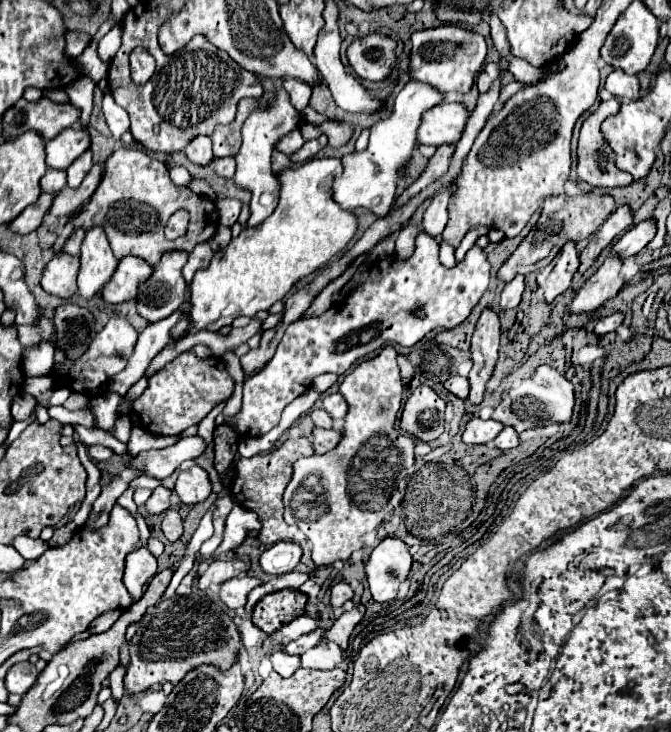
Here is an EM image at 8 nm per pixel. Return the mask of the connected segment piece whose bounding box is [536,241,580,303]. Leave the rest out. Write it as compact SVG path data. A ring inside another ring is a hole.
M570 241L560 249L560 253L554 257L554 261L548 263L536 275L536 283L544 291L544 297L548 303L552 303L558 295L562 295L570 287L570 281L572 281L574 273L578 271L578 265L580 265L580 261L576 255L576 245Z

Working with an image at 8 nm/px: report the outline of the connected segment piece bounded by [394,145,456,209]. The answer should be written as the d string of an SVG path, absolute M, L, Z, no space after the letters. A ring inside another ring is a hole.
M456 145L436 147L436 153L428 159L428 165L426 165L426 169L422 171L422 175L418 177L418 181L412 183L412 185L402 193L402 197L398 197L398 201L394 203L394 209L400 207L400 205L404 205L410 197L418 195L424 187L428 187L432 181L436 181L438 177L442 177L442 175L446 173L446 169L448 169L448 165L450 165L450 157L452 157L452 153L454 153L454 147L456 147Z

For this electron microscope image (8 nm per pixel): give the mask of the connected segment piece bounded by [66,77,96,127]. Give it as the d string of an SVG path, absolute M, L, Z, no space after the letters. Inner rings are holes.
M80 77L72 83L72 87L66 87L66 93L70 97L70 103L80 109L80 125L88 127L88 119L92 113L92 93L96 83L90 77Z

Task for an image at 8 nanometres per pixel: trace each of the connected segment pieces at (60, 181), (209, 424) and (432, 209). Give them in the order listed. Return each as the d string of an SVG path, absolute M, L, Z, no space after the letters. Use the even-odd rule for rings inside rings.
M48 169L46 175L40 179L40 187L46 193L60 193L64 185L66 185L66 171Z
M226 401L221 402L217 406L200 421L200 425L198 425L198 435L206 441L206 443L212 443L212 433L214 433L214 427L216 427L216 423L214 423L214 419L221 414L224 409Z
M454 185L448 187L448 189L444 189L438 197L432 199L430 207L424 213L424 221L422 221L424 233L436 237L436 235L440 235L444 231L446 221L448 221L448 201L450 201L452 191L454 191Z

